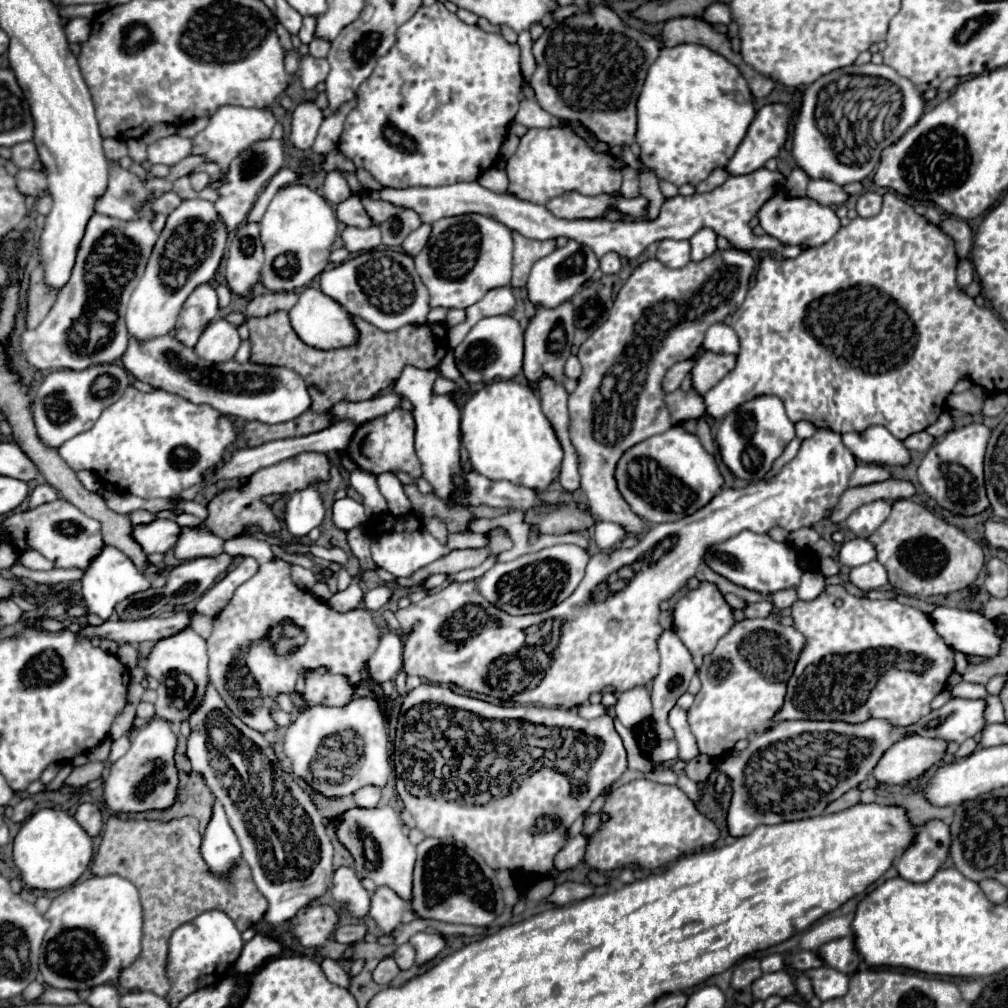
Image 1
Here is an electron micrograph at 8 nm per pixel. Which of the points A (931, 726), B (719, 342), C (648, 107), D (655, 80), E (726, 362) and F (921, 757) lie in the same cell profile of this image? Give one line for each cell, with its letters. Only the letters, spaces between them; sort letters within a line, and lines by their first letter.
A
B
C D
E
F

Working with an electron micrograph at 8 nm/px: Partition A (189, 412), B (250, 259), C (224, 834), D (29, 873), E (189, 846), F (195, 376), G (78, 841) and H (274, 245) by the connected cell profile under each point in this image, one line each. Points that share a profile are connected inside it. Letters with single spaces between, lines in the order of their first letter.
A
B
C
D G
E
F
H

